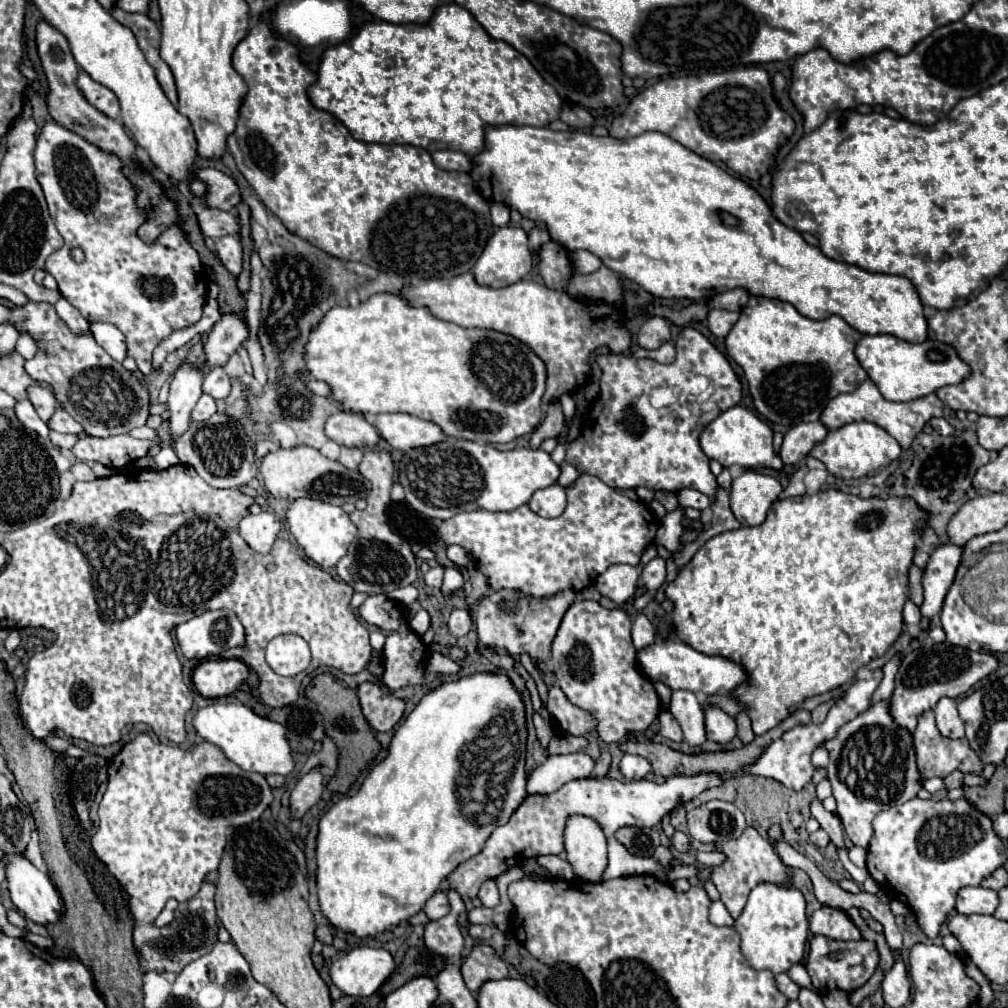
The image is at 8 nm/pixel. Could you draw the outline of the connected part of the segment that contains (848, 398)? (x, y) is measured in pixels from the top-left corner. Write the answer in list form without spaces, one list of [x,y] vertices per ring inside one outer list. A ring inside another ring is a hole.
[[[866,379],[856,391],[842,393],[842,395],[834,397],[824,407],[824,411],[820,415],[820,421],[824,423],[826,429],[838,429],[838,427],[848,425],[852,421],[870,421],[870,423],[876,423],[882,429],[886,429],[902,445],[902,449],[908,449],[910,443],[912,443],[912,437],[922,431],[922,427],[926,425],[928,417],[942,415],[942,407],[944,407],[944,403],[936,395],[926,395],[926,397],[920,397],[920,399],[914,399],[914,401],[906,401],[906,403],[886,401],[882,397],[882,393],[878,391],[878,387],[874,385],[874,381]]]

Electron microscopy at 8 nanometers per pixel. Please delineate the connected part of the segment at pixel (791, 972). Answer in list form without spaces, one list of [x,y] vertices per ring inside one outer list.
[[[796,963],[796,965],[792,965],[792,967],[788,969],[788,977],[790,977],[794,983],[798,983],[798,985],[802,985],[802,987],[808,987],[808,989],[812,989],[810,977],[808,977],[806,969],[804,969],[800,963]]]

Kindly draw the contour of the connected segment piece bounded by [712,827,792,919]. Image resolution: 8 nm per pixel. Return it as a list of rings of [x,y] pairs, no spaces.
[[[748,827],[738,839],[732,839],[732,841],[726,841],[726,843],[716,843],[718,851],[726,853],[728,861],[714,867],[712,869],[712,881],[716,885],[716,889],[720,891],[720,899],[722,903],[728,907],[728,911],[732,913],[732,917],[736,919],[744,905],[746,905],[746,897],[748,893],[752,891],[752,887],[756,887],[760,881],[770,881],[770,883],[780,883],[784,887],[792,885],[790,883],[790,877],[786,875],[786,865],[780,861],[778,853],[774,851],[774,847],[762,839],[758,835],[756,829]]]

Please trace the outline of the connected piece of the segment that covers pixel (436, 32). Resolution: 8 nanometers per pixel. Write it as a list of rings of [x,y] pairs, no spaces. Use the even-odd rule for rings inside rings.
[[[442,5],[426,25],[366,23],[348,41],[330,47],[318,69],[318,81],[308,89],[312,105],[338,117],[360,141],[398,143],[428,149],[456,149],[474,157],[484,151],[486,129],[502,125],[548,127],[560,117],[562,99],[532,63],[504,41],[492,41],[482,25],[460,5]]]

